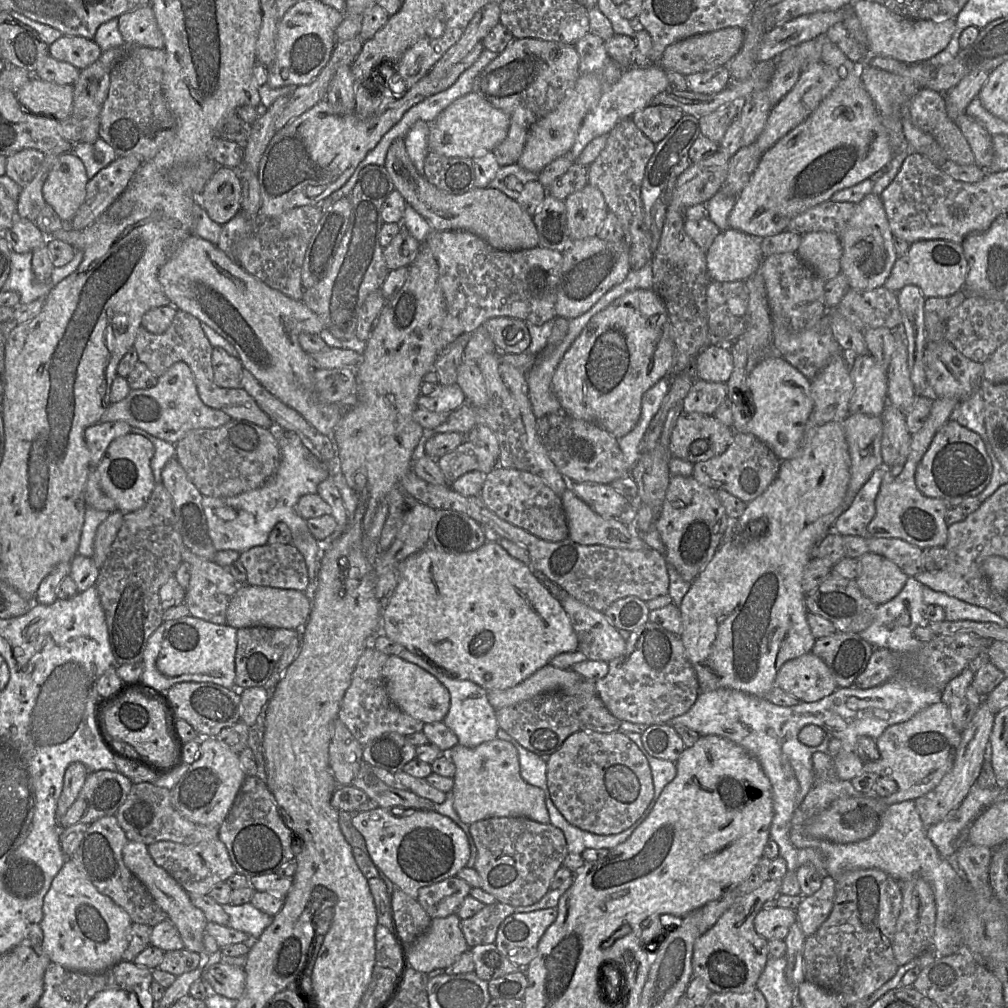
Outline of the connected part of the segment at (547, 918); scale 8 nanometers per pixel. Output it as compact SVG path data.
M557 907L513 913L499 925L495 945L509 961L526 968L536 956L539 940L557 914Z

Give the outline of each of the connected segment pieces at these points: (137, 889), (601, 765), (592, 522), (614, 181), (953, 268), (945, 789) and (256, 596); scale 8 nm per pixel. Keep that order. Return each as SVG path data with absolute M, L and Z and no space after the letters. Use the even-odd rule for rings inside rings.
M115 815L105 816L89 824L81 844L73 856L67 858L73 859L79 870L101 894L123 908L133 923L153 927L168 919L168 916L155 902L146 886L125 865L122 852L128 841Z
M622 731L571 734L547 762L550 797L572 825L598 835L618 834L632 826L649 806L654 785L647 758Z
M567 488L560 497L568 525L568 538L581 545L603 545L610 548L644 550L650 548L639 537L638 530L630 530L617 518L604 518Z
M631 118L618 122L608 134L606 146L599 157L589 165L588 184L598 188L605 199L609 212L615 214L620 221L624 240L629 245L629 262L631 270L639 270L652 258L652 235L644 220L644 208L641 199L641 187L646 166L655 151L655 144L644 135Z
M921 240L910 244L908 253L898 257L884 287L898 293L907 285L920 288L925 298L946 297L964 288L968 262L961 244L949 240Z
M982 701L975 715L961 733L961 742L949 772L933 790L915 799L916 809L926 828L942 821L951 811L957 808L968 794L972 785L974 785L981 770L986 747L989 744L993 720L994 714L987 704Z
M244 584L230 600L226 612L226 624L236 629L269 627L302 630L308 621L311 608L310 593Z

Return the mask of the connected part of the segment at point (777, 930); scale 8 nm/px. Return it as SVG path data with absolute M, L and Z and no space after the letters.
M773 907L761 909L754 919L756 932L767 940L783 940L790 927L797 922L796 910Z

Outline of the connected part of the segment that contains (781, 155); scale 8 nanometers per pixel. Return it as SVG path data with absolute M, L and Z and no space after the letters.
M825 34L815 39L822 46L821 61L838 72L840 81L815 111L761 155L750 180L736 197L728 217L728 226L758 240L781 233L797 214L830 200L834 193L855 186L884 170L895 154L893 136L883 124L862 80L845 67L845 54Z

